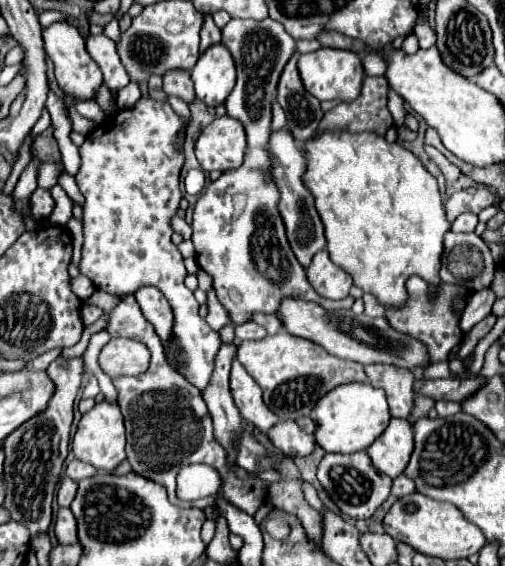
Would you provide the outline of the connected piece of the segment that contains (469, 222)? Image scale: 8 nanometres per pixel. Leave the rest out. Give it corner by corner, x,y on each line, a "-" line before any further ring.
464,212
452,222
452,230
454,232
474,232
476,224
478,224
478,216
472,212

